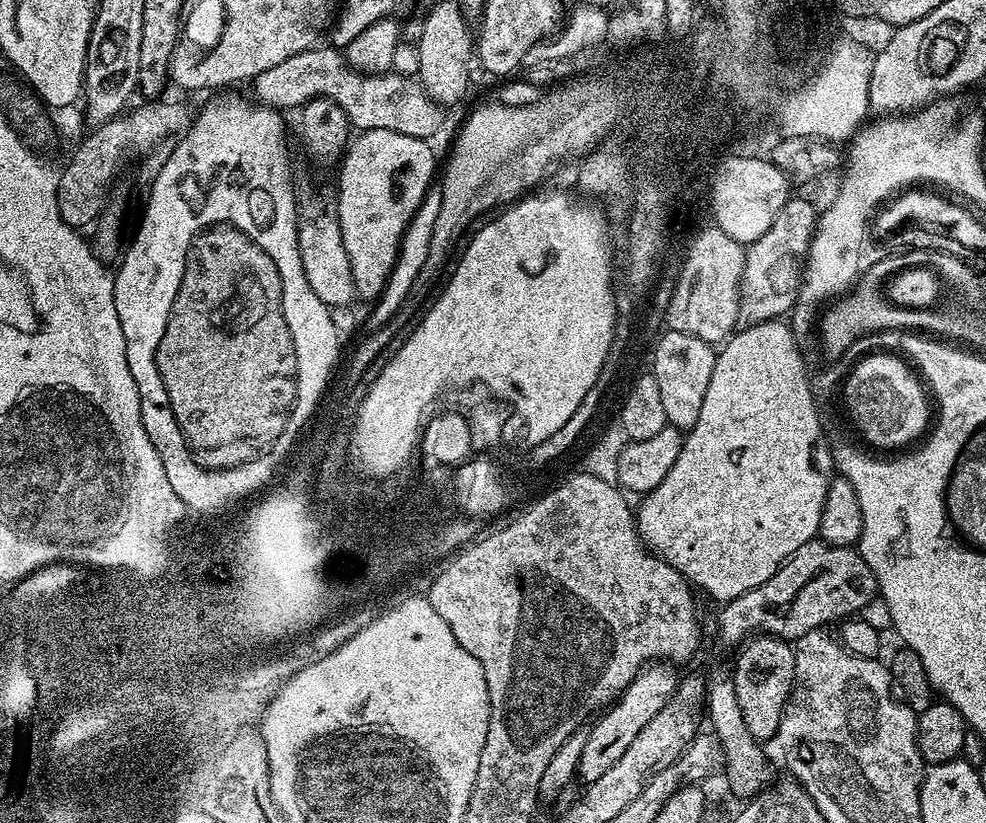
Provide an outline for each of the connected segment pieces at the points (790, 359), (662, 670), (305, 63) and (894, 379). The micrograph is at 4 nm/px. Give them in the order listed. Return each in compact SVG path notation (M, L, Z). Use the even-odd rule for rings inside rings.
M783 319L763 320L760 324L741 327L716 353L714 374L710 374L710 386L706 389L706 398L702 398L702 414L698 414L698 422L687 429L678 462L670 466L670 474L666 474L666 478L662 478L662 482L658 482L658 486L654 486L654 490L641 499L644 501L640 508L638 504L635 509L636 530L645 545L671 568L678 570L678 574L682 574L693 589L701 588L706 595L713 596L719 602L733 600L746 594L746 590L754 590L754 586L762 586L762 582L774 575L799 548L806 546L806 542L817 539L822 522L822 506L834 475L834 465L830 440L824 437L820 412L816 409L814 384L811 379L808 381L808 375L810 372L796 345L796 336Z
M656 662L646 666L632 679L630 686L626 686L619 700L599 717L601 720L593 728L587 729L588 741L582 750L578 769L579 779L584 779L585 785L602 778L602 774L606 774L606 770L610 770L610 766L614 766L614 762L618 762L623 752L634 743L634 738L642 731L642 726L646 726L646 722L650 722L650 718L654 718L654 714L658 714L658 710L662 710L662 706L670 702L678 683L675 671L677 672L677 669L668 662Z
M331 46L320 47L307 48L305 52L299 52L286 58L286 62L278 62L278 66L270 66L270 70L262 70L262 74L258 74L250 84L253 94L256 95L253 96L255 103L277 110L285 110L284 108L299 110L307 100L312 100L316 96L324 96L338 106L342 106L342 110L348 116L349 125L356 130L366 128L394 130L398 134L408 134L419 140L428 140L439 130L441 105L432 101L413 77L397 75L392 70L383 74L359 72L348 65L341 49Z
M885 353L865 355L853 365L844 386L844 398L868 443L878 448L898 448L927 431L932 413L926 402L927 391L915 371L901 357ZM865 364L868 364L868 372L864 372ZM876 364L882 368L874 368Z

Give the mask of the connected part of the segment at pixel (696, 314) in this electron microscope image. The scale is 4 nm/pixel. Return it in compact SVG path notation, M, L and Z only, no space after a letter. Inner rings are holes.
M709 226L708 229L705 227L695 233L669 302L666 324L671 331L694 334L694 338L702 338L702 342L713 346L727 341L737 331L736 320L741 319L740 279L744 269L745 251L745 245L739 244L734 238L730 238L730 234L726 234L718 227Z

